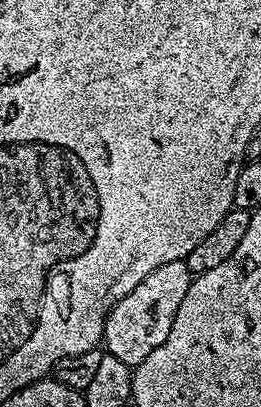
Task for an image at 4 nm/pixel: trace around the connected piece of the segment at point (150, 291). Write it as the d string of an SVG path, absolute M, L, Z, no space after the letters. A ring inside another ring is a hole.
M184 259L167 261L167 265L159 265L127 297L123 297L109 311L105 322L103 347L108 354L119 357L130 369L139 366L163 341L167 341L167 333L171 333L171 325L175 325L175 313L179 313L179 305L183 305L183 297L187 297L187 289L191 276Z

